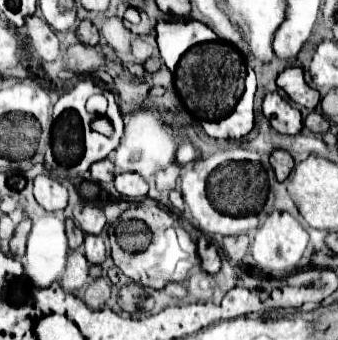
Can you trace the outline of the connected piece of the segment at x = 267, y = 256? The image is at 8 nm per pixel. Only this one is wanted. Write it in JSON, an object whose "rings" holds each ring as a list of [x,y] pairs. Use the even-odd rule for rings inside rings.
{"rings":[[[274,210],[258,228],[250,252],[260,270],[272,274],[272,264],[298,264],[308,244],[308,232],[288,212]]]}

